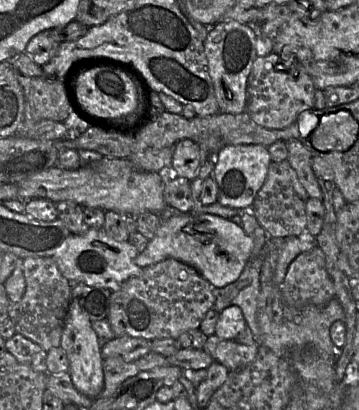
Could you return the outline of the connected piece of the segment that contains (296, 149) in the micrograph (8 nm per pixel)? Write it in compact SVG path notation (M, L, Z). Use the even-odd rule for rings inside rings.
M299 139L286 141L288 150L287 161L295 170L300 183L309 197L322 199L322 191L312 171L311 161L314 156L308 145Z

